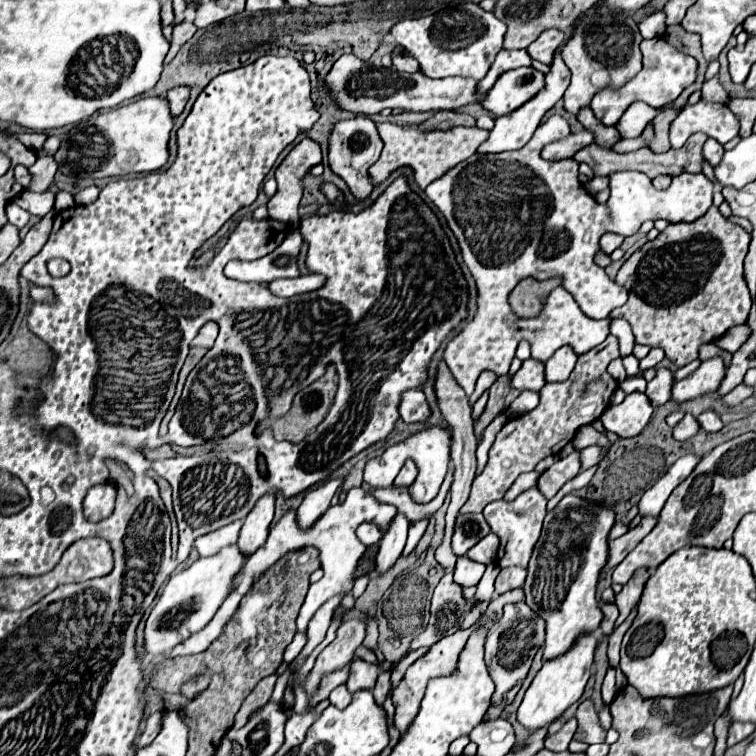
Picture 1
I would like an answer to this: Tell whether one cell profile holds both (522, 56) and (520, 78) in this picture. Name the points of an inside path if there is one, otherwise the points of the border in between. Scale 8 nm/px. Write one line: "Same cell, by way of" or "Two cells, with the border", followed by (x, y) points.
Two cells, with the border (485, 93), (492, 88), (500, 74), (531, 65)

